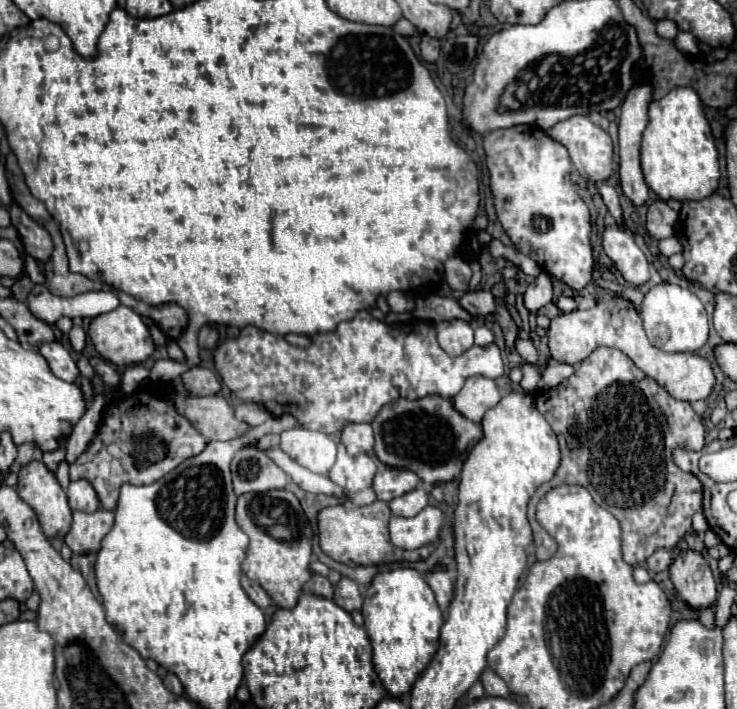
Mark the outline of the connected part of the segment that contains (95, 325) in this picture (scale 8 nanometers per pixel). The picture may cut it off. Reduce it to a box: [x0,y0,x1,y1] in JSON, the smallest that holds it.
[89,305,155,367]

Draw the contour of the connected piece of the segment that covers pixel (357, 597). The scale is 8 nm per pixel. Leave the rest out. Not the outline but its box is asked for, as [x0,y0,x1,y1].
[333,577,363,613]

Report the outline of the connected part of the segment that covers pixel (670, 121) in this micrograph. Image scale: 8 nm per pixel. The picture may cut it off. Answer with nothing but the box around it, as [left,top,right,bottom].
[641,87,719,201]

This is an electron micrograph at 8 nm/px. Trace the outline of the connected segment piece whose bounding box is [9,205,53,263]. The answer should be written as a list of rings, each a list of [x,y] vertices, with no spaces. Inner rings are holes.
[[[13,205],[9,209],[9,213],[11,213],[11,225],[19,231],[23,245],[25,245],[25,251],[31,257],[35,257],[37,261],[45,263],[53,251],[53,243],[51,243],[49,233],[41,225],[37,225],[33,219],[29,219],[29,215],[25,215],[21,211],[21,207]]]

